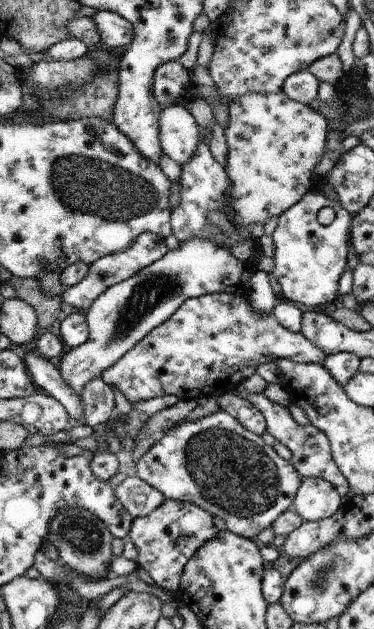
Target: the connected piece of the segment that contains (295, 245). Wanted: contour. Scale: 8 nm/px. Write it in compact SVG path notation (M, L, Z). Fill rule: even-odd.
M309 192L279 216L272 236L275 252L271 274L280 284L280 298L292 301L305 310L319 310L334 304L338 296L338 282L346 271L351 252L349 243L352 219L352 214L337 199ZM324 206L330 206L335 212L334 221L328 226L318 222L318 212Z

